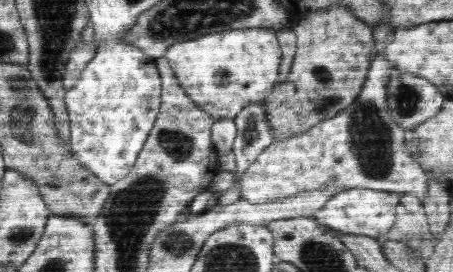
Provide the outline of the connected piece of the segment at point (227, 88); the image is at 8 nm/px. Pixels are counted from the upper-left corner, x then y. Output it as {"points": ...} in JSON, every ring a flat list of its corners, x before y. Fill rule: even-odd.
{"points":[[271,28,230,29,214,34,205,34,197,39,174,43,167,48,164,58,168,59,175,77,185,93,203,110,214,118,233,118,244,107,263,101,277,84,282,58,277,34]]}

